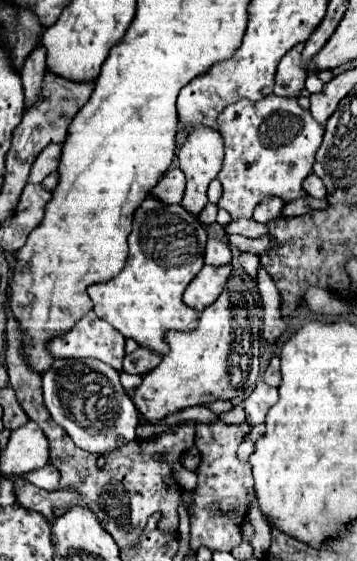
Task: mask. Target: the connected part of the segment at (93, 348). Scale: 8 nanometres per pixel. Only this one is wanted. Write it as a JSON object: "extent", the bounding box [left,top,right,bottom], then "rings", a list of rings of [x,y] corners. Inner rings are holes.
{"extent":[46,311,124,371],"rings":[[[90,311],[80,317],[76,325],[46,343],[46,349],[54,357],[90,357],[98,359],[118,371],[122,371],[124,337],[106,321]]]}

